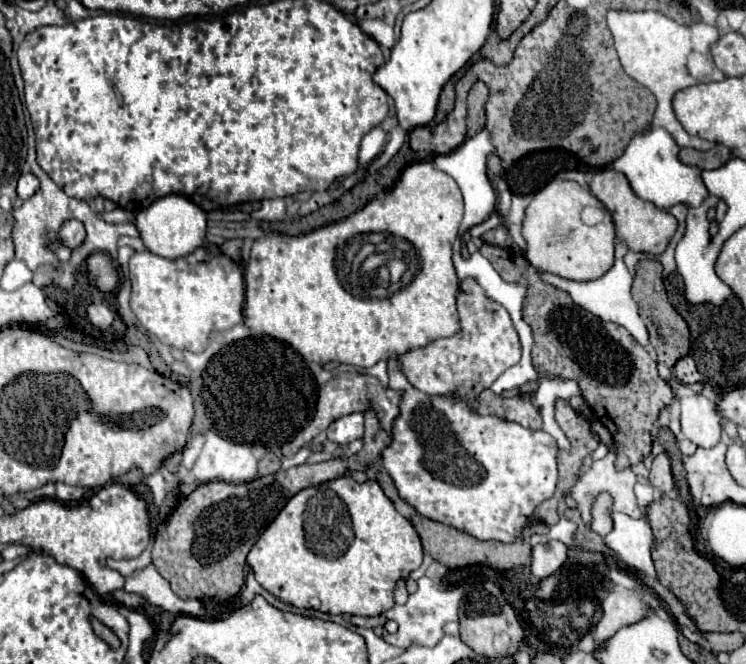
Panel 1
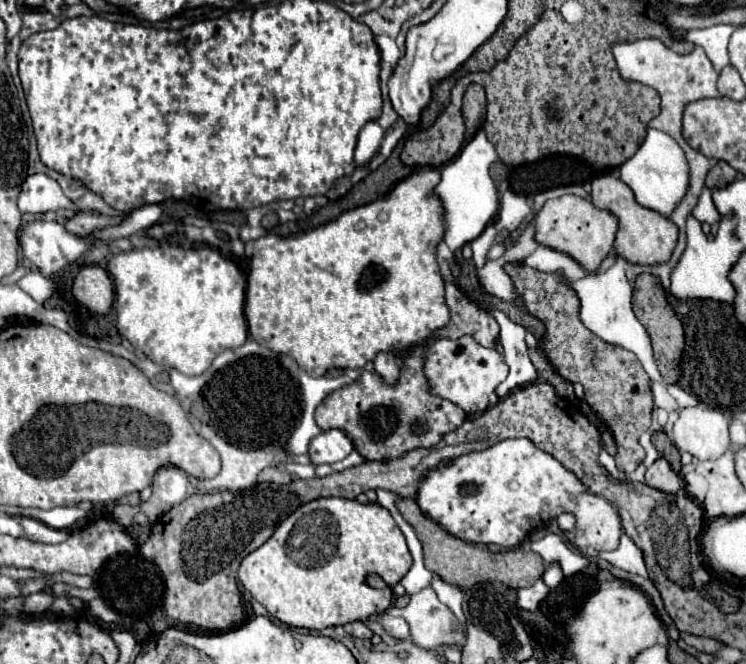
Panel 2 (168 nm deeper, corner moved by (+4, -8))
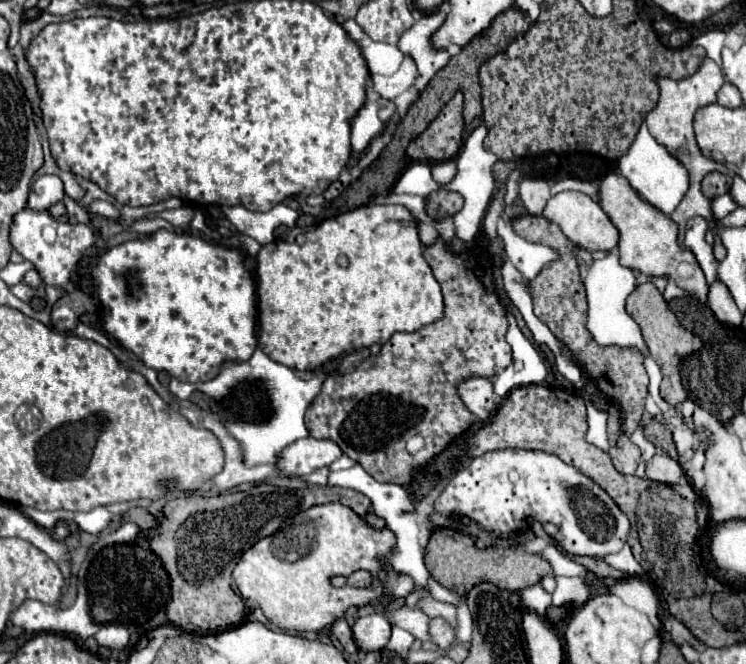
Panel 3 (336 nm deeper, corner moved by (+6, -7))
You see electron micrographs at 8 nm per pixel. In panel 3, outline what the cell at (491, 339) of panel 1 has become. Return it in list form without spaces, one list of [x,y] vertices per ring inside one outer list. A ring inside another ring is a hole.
[[[468,377],[458,381],[458,395],[466,409],[478,419],[486,421],[496,411],[500,397],[494,393],[490,377]]]

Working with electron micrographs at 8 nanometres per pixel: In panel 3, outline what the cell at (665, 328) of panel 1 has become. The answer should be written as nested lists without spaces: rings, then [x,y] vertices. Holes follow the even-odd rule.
[[[642,283],[634,289],[634,293],[630,293],[628,297],[628,303],[626,303],[626,311],[630,313],[630,317],[640,325],[642,329],[642,335],[644,335],[644,341],[650,349],[650,357],[660,365],[662,373],[664,373],[664,379],[662,379],[662,385],[660,385],[660,393],[662,397],[670,403],[670,405],[678,405],[686,399],[686,391],[682,387],[682,381],[680,381],[680,361],[684,355],[690,355],[692,351],[700,349],[702,343],[698,337],[694,337],[692,333],[688,333],[680,321],[676,319],[676,315],[668,309],[662,293],[654,287],[654,283]]]

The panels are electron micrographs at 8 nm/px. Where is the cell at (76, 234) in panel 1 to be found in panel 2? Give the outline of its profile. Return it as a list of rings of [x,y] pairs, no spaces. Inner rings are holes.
[[[76,212],[74,218],[66,222],[66,230],[76,234],[76,236],[86,236],[92,230],[106,228],[110,224],[120,224],[120,216],[102,216],[102,214],[92,214],[92,212]]]

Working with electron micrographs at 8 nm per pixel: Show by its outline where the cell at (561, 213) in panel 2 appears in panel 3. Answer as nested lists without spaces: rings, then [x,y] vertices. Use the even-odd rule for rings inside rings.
[[[564,191],[558,193],[554,197],[550,197],[544,213],[546,219],[554,221],[562,233],[580,249],[594,253],[594,251],[610,251],[612,247],[618,245],[618,229],[614,227],[614,223],[610,221],[610,217],[602,211],[602,207],[592,201],[588,195],[584,193],[576,193],[576,191]]]

